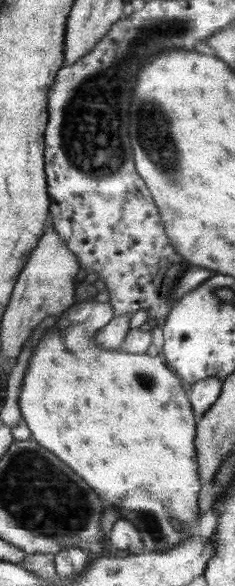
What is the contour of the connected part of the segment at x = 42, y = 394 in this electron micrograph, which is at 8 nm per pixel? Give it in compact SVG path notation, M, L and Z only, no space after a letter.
M76 301L68 307L59 317L56 317L47 327L37 335L33 354L29 359L29 366L25 372L22 391L19 396L21 418L25 420L27 428L31 431L32 440L36 440L40 446L56 454L62 462L66 462L90 488L98 492L102 500L108 500L118 508L122 518L132 523L140 533L142 542L145 544L145 552L166 552L180 544L188 536L188 530L194 526L201 516L198 503L200 492L200 479L198 474L197 451L195 442L196 420L188 401L186 392L182 387L180 378L160 357L151 357L146 353L127 353L122 350L108 350L102 348L95 341L95 334L104 328L113 318L114 309L109 302Z

